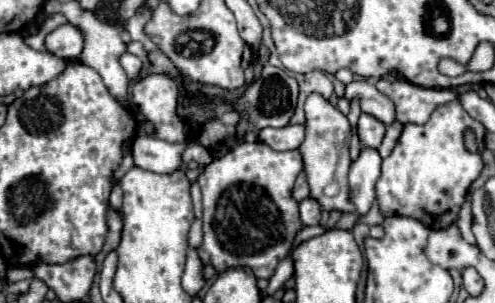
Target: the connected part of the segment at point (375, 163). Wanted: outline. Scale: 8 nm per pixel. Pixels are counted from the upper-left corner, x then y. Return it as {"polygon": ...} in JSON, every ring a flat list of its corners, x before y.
{"polygon":[[363,148,349,170,351,200,357,214,367,214,375,200,375,182,381,174,381,156,375,148]]}

